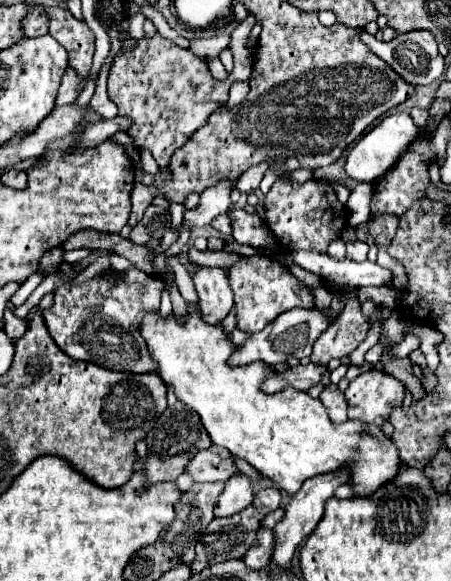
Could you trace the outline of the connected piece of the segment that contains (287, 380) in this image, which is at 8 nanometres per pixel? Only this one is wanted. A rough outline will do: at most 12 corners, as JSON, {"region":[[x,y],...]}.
{"region":[[295,366],[265,378],[265,394],[309,390],[327,368]]}

